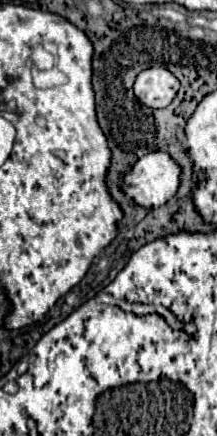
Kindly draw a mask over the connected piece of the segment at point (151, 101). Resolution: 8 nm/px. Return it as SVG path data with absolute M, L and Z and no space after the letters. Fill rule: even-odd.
M151 67L137 75L133 91L147 107L167 107L167 101L173 101L179 91L179 79L163 67Z

